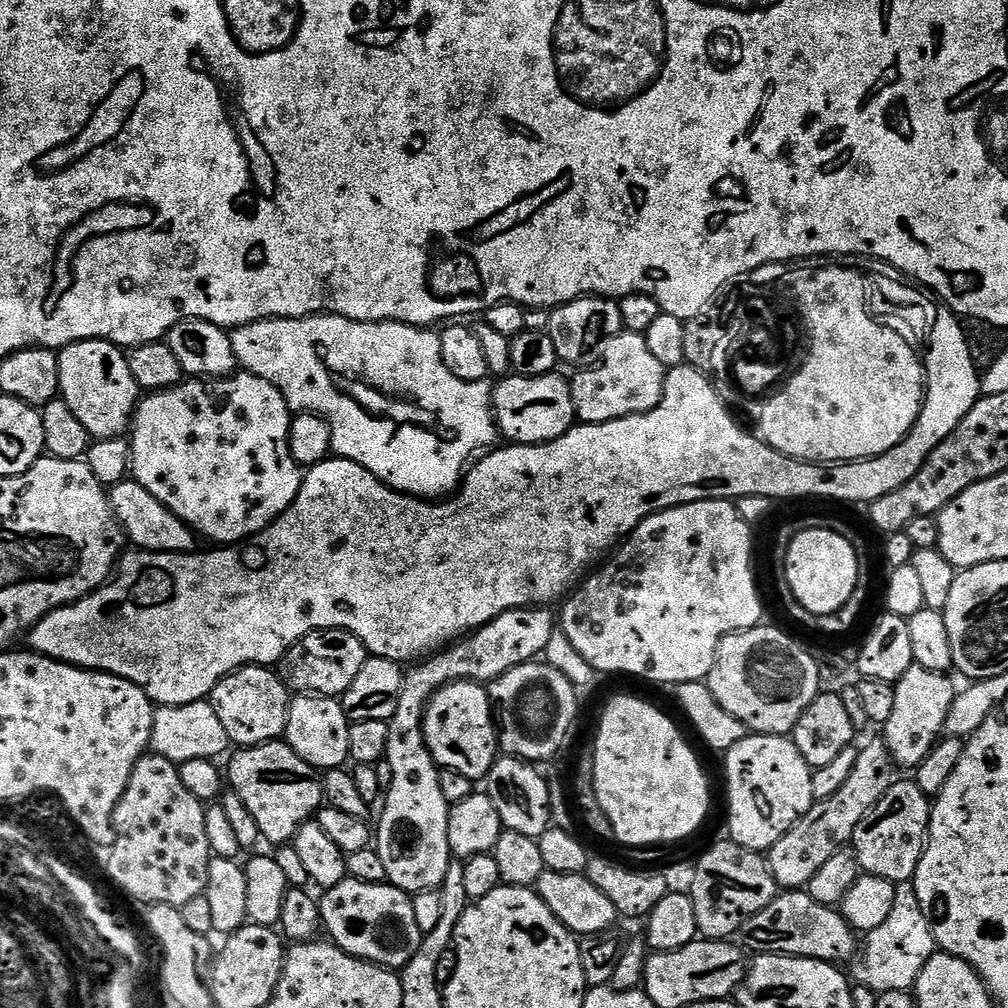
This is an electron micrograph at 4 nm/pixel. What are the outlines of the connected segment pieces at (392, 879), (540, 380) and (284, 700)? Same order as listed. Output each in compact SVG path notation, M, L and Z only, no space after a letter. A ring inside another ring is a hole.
M544 606L504 612L486 626L457 640L436 655L413 663L405 671L398 710L394 710L387 720L386 765L392 771L392 781L389 784L387 781L380 829L377 827L374 832L374 847L382 858L382 866L386 866L386 881L395 888L409 894L439 889L448 867L454 863L448 837L450 805L446 798L442 798L440 768L424 741L424 711L428 709L432 695L442 690L442 686L459 680L491 682L514 666L535 661L548 649L548 643L558 628L553 613L551 616L548 612L551 611Z
M509 374L492 389L492 411L496 414L496 426L505 441L514 444L545 444L562 438L577 423L576 407L572 397L572 386L560 374L550 376L517 376Z
M249 666L224 676L210 697L229 741L240 748L279 741L286 730L290 689L271 667ZM273 672L273 673L272 673Z

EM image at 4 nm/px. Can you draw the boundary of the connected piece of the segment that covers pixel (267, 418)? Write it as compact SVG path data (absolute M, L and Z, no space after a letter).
M243 370L237 371L230 376L219 378L188 378L178 386L167 388L161 392L154 392L145 395L140 403L136 405L136 415L132 421L130 429L130 439L132 441L132 466L130 469L131 479L137 480L162 506L166 506L182 522L186 522L192 531L204 536L208 540L213 540L216 546L231 546L238 544L242 540L248 540L252 536L257 536L264 528L268 528L286 511L290 502L300 489L302 479L302 469L294 462L290 454L290 426L294 413L288 407L286 398L270 382L258 378L254 374Z

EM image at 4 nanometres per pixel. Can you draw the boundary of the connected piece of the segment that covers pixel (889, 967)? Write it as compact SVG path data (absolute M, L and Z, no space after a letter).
M913 881L896 885L893 910L885 922L867 933L865 940L864 958L859 957L849 965L851 981L857 985L867 984L874 994L886 990L911 991L922 972L922 967L926 966L926 962L937 951L932 924L918 902Z

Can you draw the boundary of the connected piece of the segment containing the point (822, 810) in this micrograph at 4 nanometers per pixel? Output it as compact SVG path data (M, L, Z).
M876 738L868 745L863 745L854 762L854 770L846 778L842 790L838 790L838 794L830 794L830 798L815 801L810 811L791 830L782 834L782 838L778 838L774 846L768 848L768 869L770 874L774 874L777 889L807 889L810 878L814 878L818 869L838 849L851 845L854 830L858 830L858 822L862 822L862 818L866 818L866 814L870 814L870 810L874 810L874 806L882 802L882 794L890 790L897 776L898 766L883 739Z

